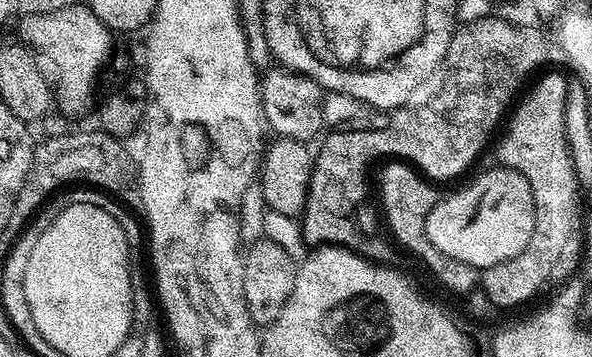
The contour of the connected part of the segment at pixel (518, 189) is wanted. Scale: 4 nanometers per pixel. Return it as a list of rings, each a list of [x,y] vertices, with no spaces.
[[[494,165],[467,187],[439,198],[426,218],[428,241],[449,259],[469,267],[485,269],[516,257],[528,245],[534,232],[532,189],[518,171]]]

